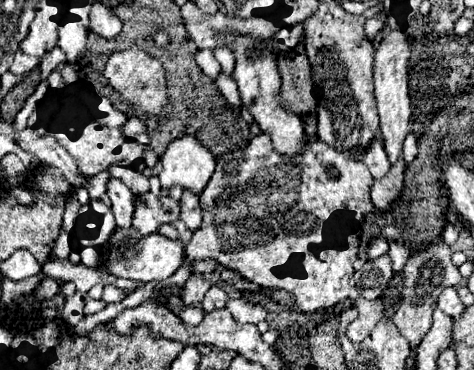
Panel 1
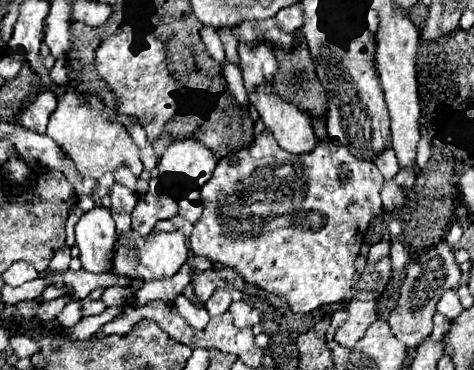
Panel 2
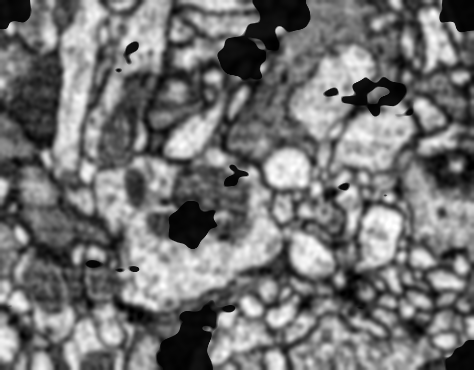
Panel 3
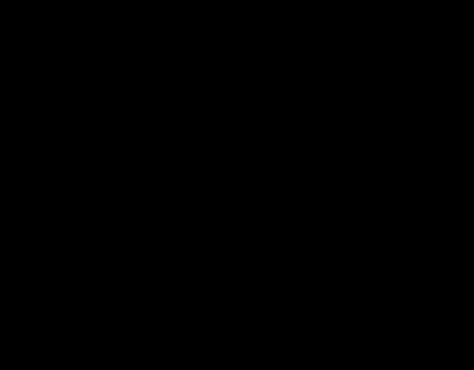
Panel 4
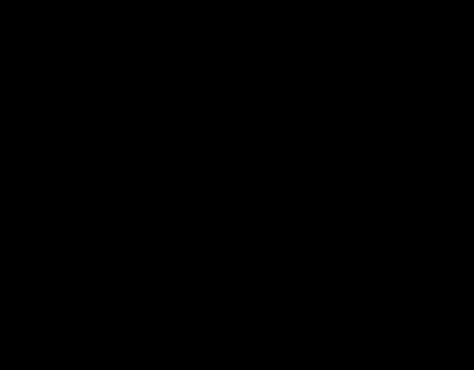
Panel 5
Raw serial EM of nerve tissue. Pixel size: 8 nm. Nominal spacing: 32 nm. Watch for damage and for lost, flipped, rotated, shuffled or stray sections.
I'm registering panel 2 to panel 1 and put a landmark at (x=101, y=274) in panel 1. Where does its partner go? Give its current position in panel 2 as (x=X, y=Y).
(x=102, y=277)

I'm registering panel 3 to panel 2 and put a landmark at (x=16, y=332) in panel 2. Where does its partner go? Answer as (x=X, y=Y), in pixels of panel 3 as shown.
(x=456, y=325)

